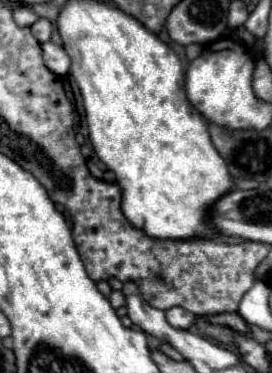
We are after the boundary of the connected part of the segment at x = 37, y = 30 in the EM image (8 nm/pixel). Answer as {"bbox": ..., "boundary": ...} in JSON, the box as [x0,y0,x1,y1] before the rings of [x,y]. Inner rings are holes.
{"bbox":[32,19,52,43],"boundary":[[[38,19],[34,25],[32,25],[32,33],[34,37],[40,41],[40,43],[46,43],[50,41],[50,35],[52,35],[52,23],[48,19]]]}

